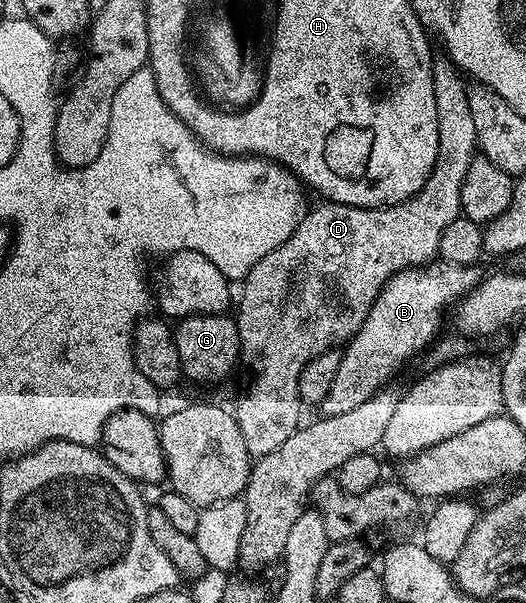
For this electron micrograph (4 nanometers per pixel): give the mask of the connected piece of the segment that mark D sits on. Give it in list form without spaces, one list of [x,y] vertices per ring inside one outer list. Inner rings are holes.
[[[443,55],[436,56],[432,60],[431,70],[433,71],[433,99],[437,107],[437,159],[425,187],[421,187],[418,195],[409,198],[408,201],[402,201],[399,205],[385,205],[382,209],[362,209],[352,205],[337,205],[334,203],[323,203],[320,209],[312,208],[304,217],[303,222],[297,227],[297,231],[293,231],[290,239],[285,243],[281,243],[281,247],[269,251],[269,255],[265,255],[265,259],[258,261],[249,271],[249,275],[244,277],[241,282],[243,294],[240,297],[238,294],[237,309],[239,305],[239,313],[236,312],[234,318],[235,326],[239,329],[239,347],[245,354],[245,365],[247,361],[248,367],[251,368],[251,378],[247,381],[247,390],[236,399],[235,405],[233,404],[233,412],[237,427],[241,427],[241,435],[245,438],[245,447],[252,459],[269,455],[269,451],[277,451],[277,447],[281,447],[281,443],[285,443],[285,439],[289,439],[289,435],[293,435],[295,430],[299,428],[301,424],[301,418],[299,418],[299,409],[301,410],[299,380],[304,367],[317,355],[328,353],[330,349],[342,346],[354,337],[355,332],[365,323],[372,303],[375,302],[377,295],[382,291],[383,285],[390,277],[406,269],[426,267],[432,264],[436,260],[439,251],[441,231],[445,231],[445,227],[449,227],[449,223],[453,223],[453,219],[461,216],[459,212],[461,207],[461,185],[465,183],[465,171],[469,171],[469,163],[477,155],[475,143],[477,131],[473,128],[473,115],[469,111],[469,99],[467,98],[468,82],[465,80],[464,74],[456,69],[455,64],[448,61],[446,56]]]

